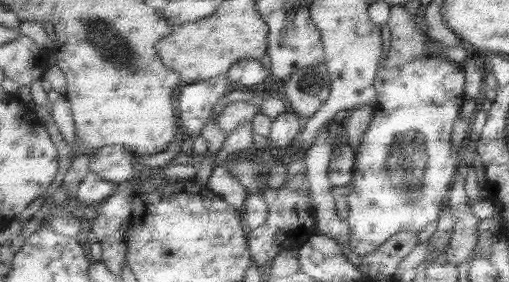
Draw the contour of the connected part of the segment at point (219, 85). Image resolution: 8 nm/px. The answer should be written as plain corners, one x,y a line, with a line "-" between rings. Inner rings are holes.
227,72
214,78
184,86
177,105
185,136
198,136
210,120
218,101
234,90

